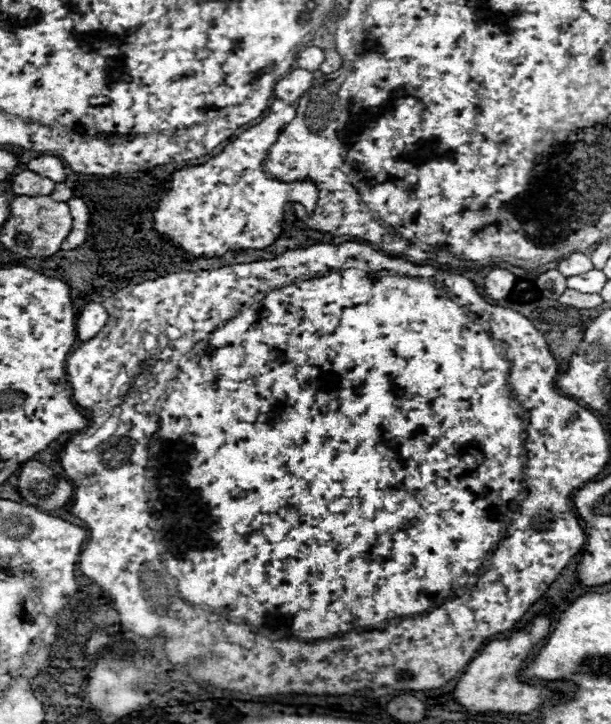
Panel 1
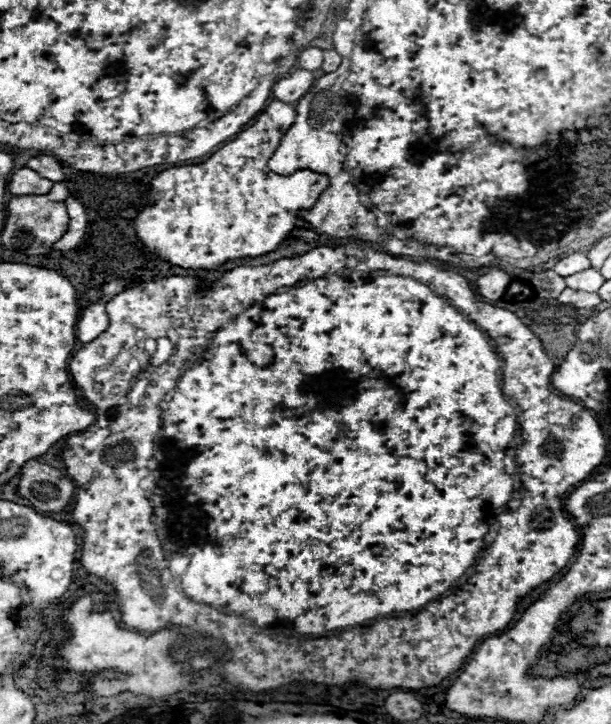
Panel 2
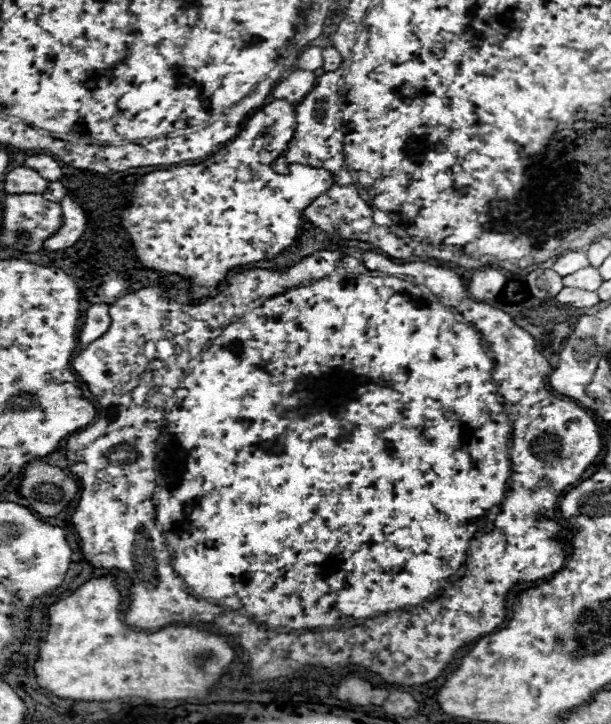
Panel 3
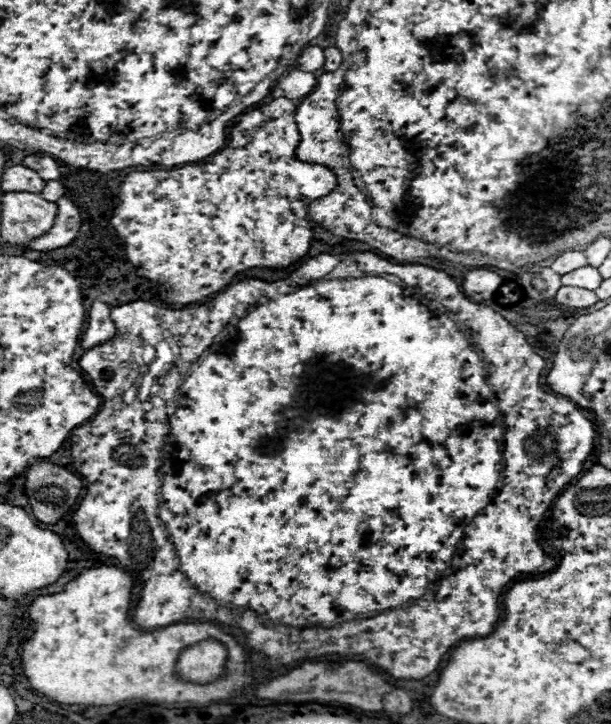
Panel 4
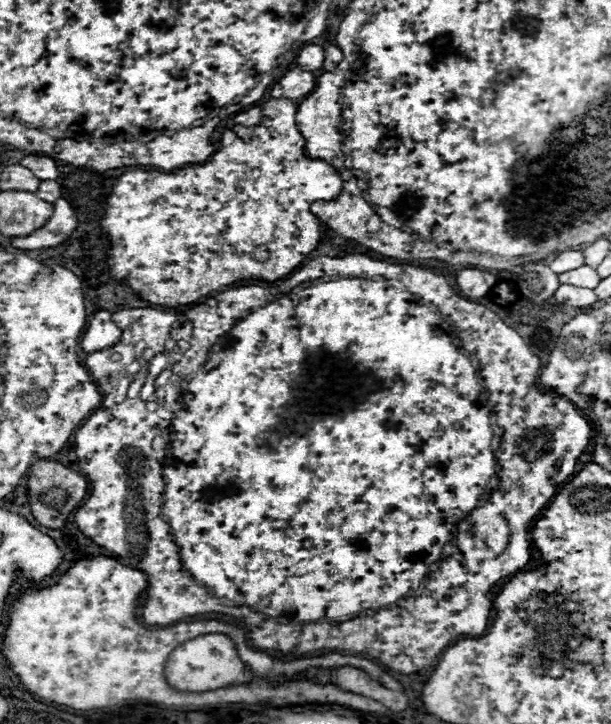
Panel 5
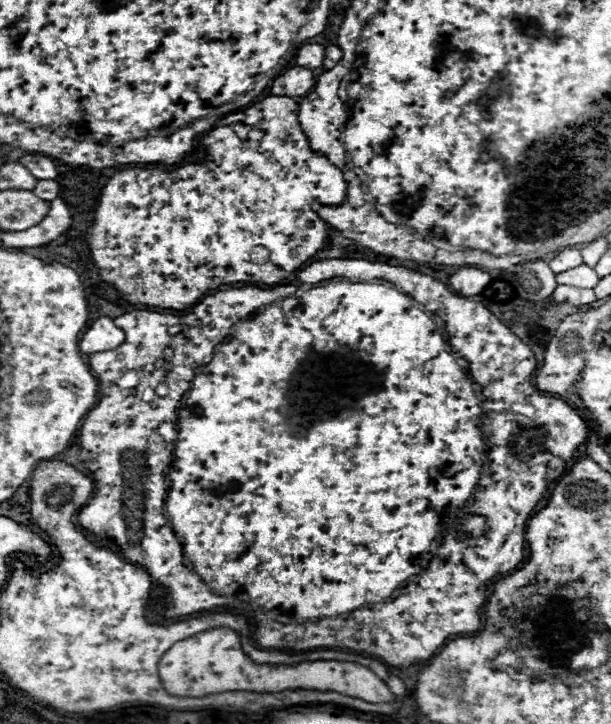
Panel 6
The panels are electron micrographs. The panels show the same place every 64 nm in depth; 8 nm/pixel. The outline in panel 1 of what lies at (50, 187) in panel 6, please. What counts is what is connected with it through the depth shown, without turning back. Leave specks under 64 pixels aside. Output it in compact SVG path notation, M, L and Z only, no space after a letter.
M58 182L56 186L54 186L54 192L50 194L50 198L52 200L60 200L60 202L66 202L66 200L70 200L74 194L72 194L72 190L64 184L64 182Z

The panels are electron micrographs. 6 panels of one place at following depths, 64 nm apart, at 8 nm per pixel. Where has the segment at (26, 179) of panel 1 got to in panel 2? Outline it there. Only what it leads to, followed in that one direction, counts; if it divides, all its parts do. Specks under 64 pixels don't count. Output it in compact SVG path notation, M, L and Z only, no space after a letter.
M20 168L8 178L8 192L14 196L24 194L48 194L52 188L52 182L42 178L38 172L30 168Z

